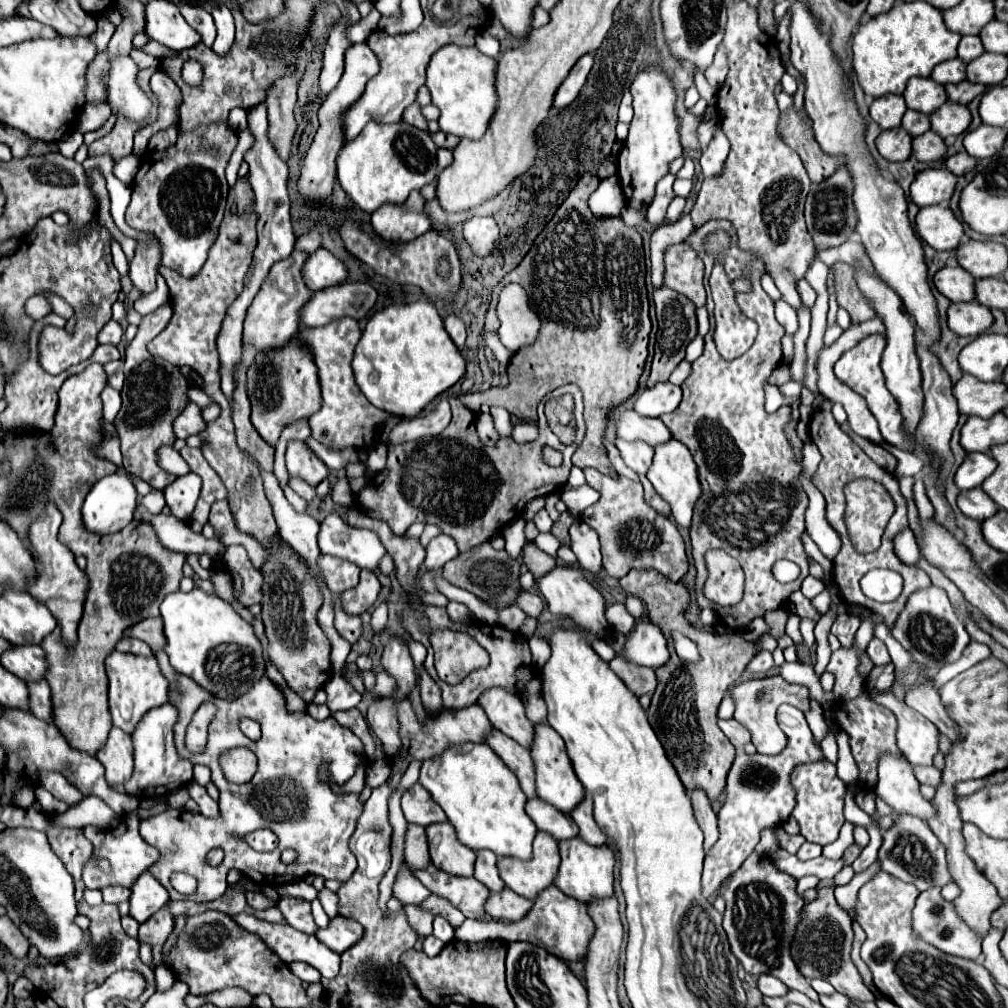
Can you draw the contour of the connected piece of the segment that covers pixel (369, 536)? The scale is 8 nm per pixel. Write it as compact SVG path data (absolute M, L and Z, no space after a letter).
M331 513L323 519L317 541L321 553L347 559L373 573L379 571L379 563L387 553L375 531L351 527L337 513Z

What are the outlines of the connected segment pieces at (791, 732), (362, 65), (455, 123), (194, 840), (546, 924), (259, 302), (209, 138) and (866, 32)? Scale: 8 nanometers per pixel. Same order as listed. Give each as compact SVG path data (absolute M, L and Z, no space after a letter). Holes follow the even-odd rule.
M781 705L776 717L779 727L789 737L787 747L779 755L773 755L773 757L739 753L727 775L727 787L725 787L727 797L725 797L721 811L717 813L719 841L705 855L705 867L703 867L703 897L705 899L713 897L719 885L727 879L727 875L735 873L741 867L741 863L751 855L751 851L759 843L761 829L783 825L789 819L795 807L795 791L789 783L789 775L793 767L799 763L811 763L811 761L823 759L821 747L815 743L805 723L803 711L791 705Z
M355 43L355 45L351 45L351 49L347 49L345 73L343 73L339 85L321 103L321 109L319 109L321 127L319 127L319 131L309 147L309 153L303 161L303 169L301 169L301 177L299 177L299 193L307 201L315 201L315 203L329 201L331 191L333 191L333 181L335 181L335 157L345 143L345 139L343 139L343 109L347 111L347 107L351 107L351 103L355 103L355 99L359 99L359 95L363 95L365 83L377 73L379 73L379 59L367 47L367 43Z
M447 45L435 51L427 67L425 85L431 93L433 105L437 105L441 111L439 125L445 133L457 137L469 137L469 139L483 137L487 123L497 107L495 67L497 61L493 57L483 55L477 47Z
M177 675L175 687L169 689L169 703L179 711L179 719L173 727L179 755L189 759L191 763L207 765L213 773L211 781L221 793L221 819L193 815L185 809L167 809L165 813L143 819L139 827L141 837L161 853L159 861L155 863L155 867L151 867L149 873L155 875L155 879L169 891L173 901L191 899L205 903L221 897L227 889L225 877L229 869L241 871L247 879L255 881L261 887L279 887L283 883L301 881L307 875L321 875L323 879L339 881L351 879L357 867L357 859L349 849L349 837L355 831L355 823L363 811L363 803L359 801L359 795L333 793L317 777L319 765L327 761L331 779L337 785L343 785L355 775L357 767L367 761L363 743L351 729L341 727L333 717L317 721L307 711L289 711L281 687L277 687L267 675L263 675L263 679L259 679L259 683L251 687L251 691L247 691L247 695L241 695L235 701L213 697L187 675ZM203 701L213 701L217 705L217 717L209 725L205 751L191 753L185 745L185 731ZM241 717L259 721L263 733L259 741L251 743L251 739L247 739L239 731L237 721ZM235 747L247 747L257 755L259 763L255 783L249 781L237 785L227 781L219 759L225 751ZM309 789L313 789L313 797L309 795ZM257 829L271 829L279 837L279 847L271 853L259 853L251 849L243 837ZM213 847L221 847L225 851L225 859L217 867L211 867L205 861L207 853ZM289 847L299 853L299 859L293 865L281 863L281 851ZM173 871L185 871L197 877L197 891L193 895L181 895L173 891L169 883L169 875Z
M555 885L543 889L537 899L533 901L533 907L529 913L513 923L503 923L503 921L475 921L475 919L465 919L461 927L455 929L455 939L463 943L479 943L487 939L501 939L501 941L527 941L533 945L543 947L551 955L563 959L563 961L577 961L583 959L587 953L587 943L593 935L593 921L587 913L587 905L579 903L577 899L571 899L569 895L563 895Z
M293 251L287 259L275 263L261 285L261 291L253 299L247 317L245 317L245 331L243 331L243 343L251 343L257 351L273 351L279 347L285 347L291 337L299 331L299 309L309 299L311 291L305 287L301 277L303 261L307 259L307 253Z
M213 123L205 129L179 133L177 143L167 149L175 153L149 151L149 157L143 157L131 183L133 195L125 213L127 225L155 233L161 241L161 263L179 271L183 277L193 277L203 267L207 251L217 239L229 191L225 167L235 147L237 135L229 131L227 123ZM201 143L211 143L215 151L203 151Z
M897 1L891 11L871 17L853 35L853 69L855 69L857 81L859 81L861 89L865 91L865 95L869 95L873 99L887 95L887 93L901 95L911 77L929 77L937 63L955 59L959 39L961 39L959 33L953 33L945 27L943 13L935 7L931 7L927 1L911 1L911 3Z

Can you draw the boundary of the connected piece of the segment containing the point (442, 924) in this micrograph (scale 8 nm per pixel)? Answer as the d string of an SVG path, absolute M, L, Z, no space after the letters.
M435 917L435 921L433 921L433 935L437 939L441 939L443 943L453 941L453 927L449 925L449 921L445 917Z

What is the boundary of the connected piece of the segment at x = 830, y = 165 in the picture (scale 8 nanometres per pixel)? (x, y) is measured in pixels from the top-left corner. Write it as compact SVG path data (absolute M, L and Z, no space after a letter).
M789 109L789 113L779 121L779 135L799 153L813 183L821 183L843 165L841 157L837 159L823 153L813 137L813 131L801 121L801 115L795 109Z

